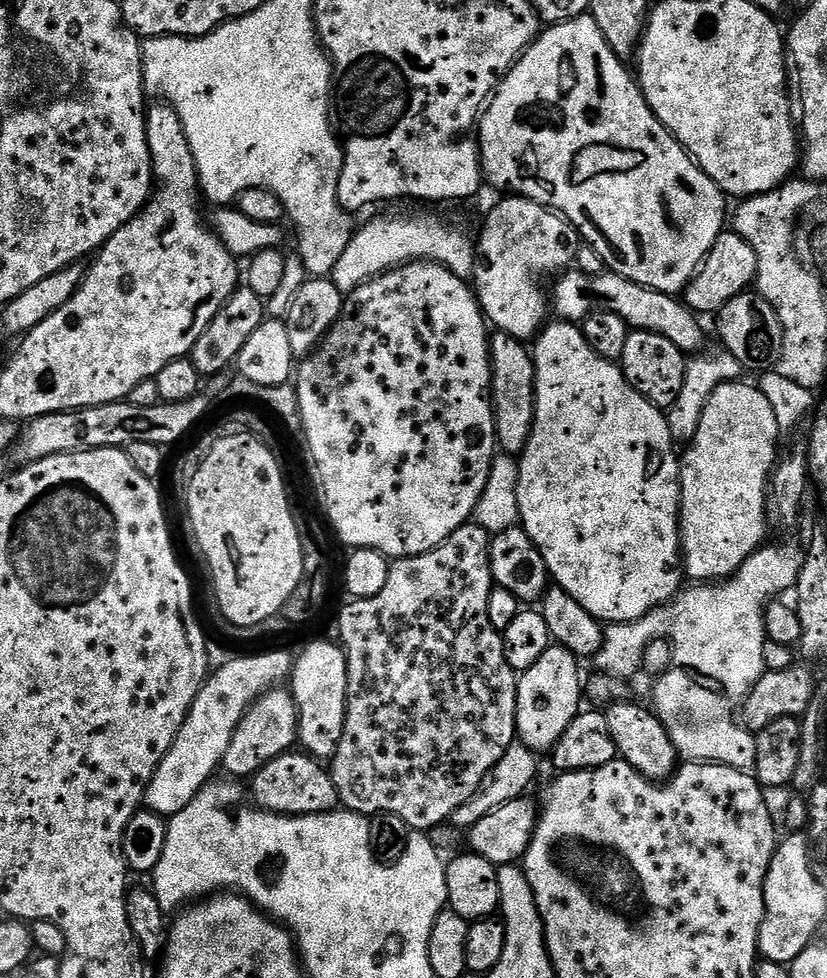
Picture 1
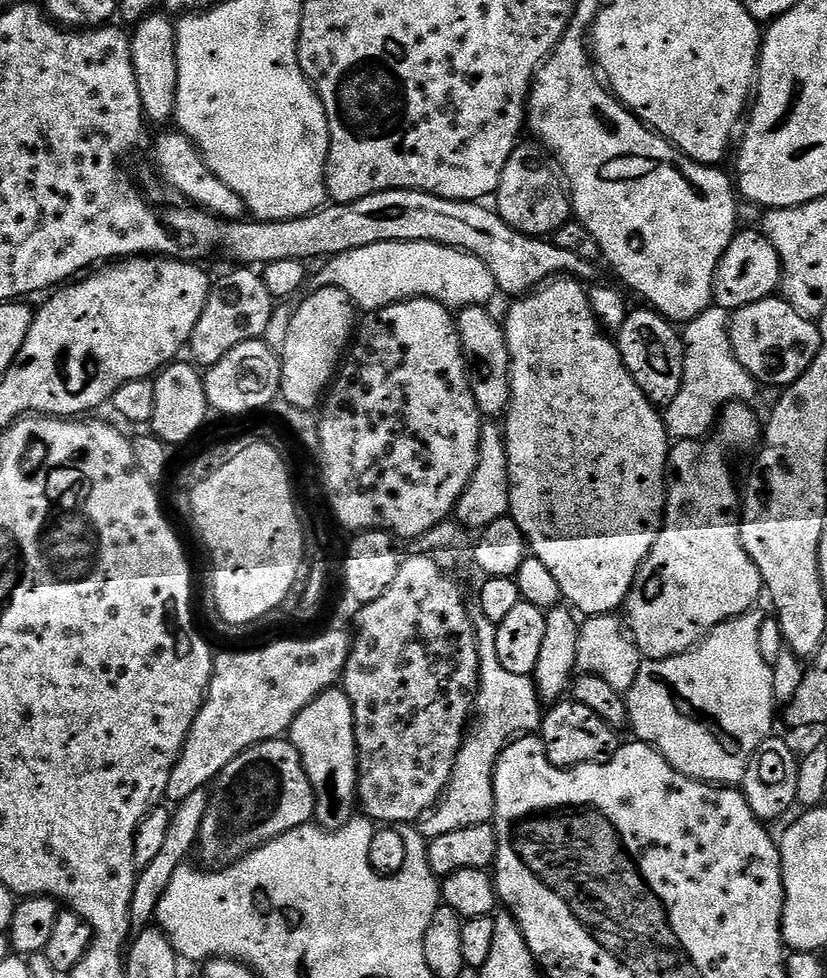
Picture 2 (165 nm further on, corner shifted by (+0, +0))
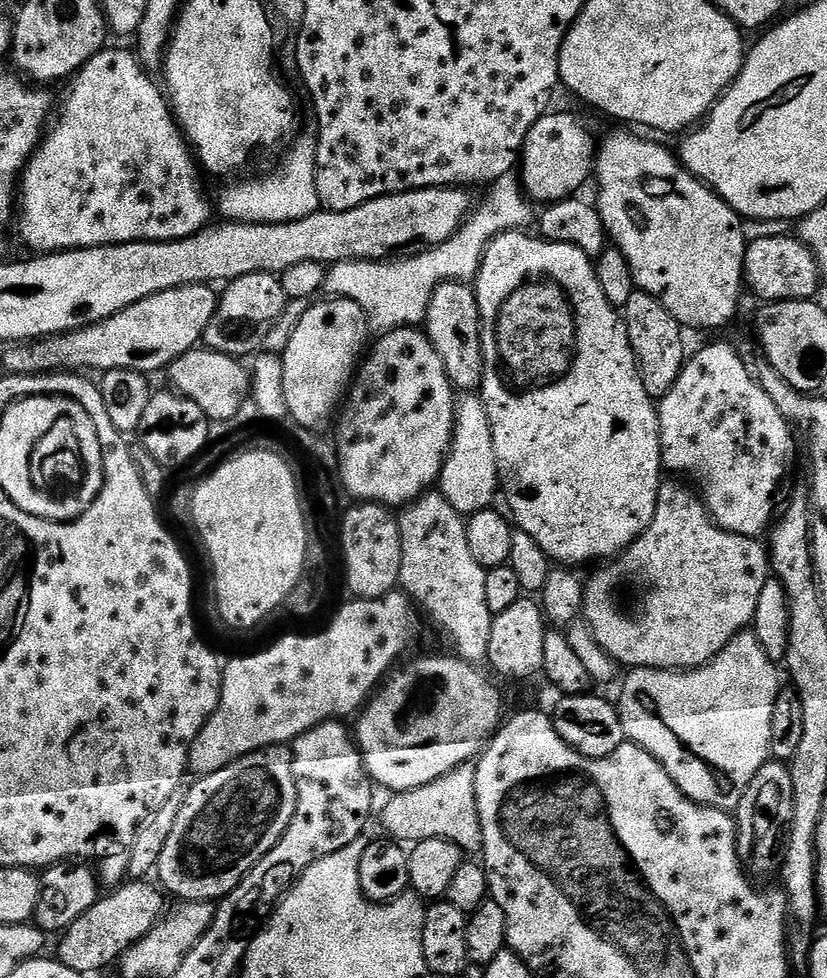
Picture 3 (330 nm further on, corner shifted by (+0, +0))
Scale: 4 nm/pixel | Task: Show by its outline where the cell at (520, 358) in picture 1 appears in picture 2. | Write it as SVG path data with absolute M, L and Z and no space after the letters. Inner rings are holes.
M471 304L469 308L459 309L456 316L456 329L464 347L464 362L468 365L468 385L474 394L474 402L478 406L481 417L500 418L507 413L508 403L512 397L510 390L510 350L504 337L503 323L499 319L495 320L488 311L487 307L479 304Z

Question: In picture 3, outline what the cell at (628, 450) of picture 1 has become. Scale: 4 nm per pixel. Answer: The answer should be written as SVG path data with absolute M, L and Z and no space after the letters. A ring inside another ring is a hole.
M517 230L495 236L484 251L474 281L484 355L484 373L478 395L486 406L486 414L492 423L494 454L500 475L500 492L502 500L508 503L507 511L515 527L521 532L530 534L530 538L534 538L534 542L542 546L549 560L560 566L588 564L591 560L604 562L625 552L648 529L650 522L654 522L654 510L662 483L660 413L652 397L646 394L646 386L640 377L640 367L636 365L636 355L630 346L624 317L608 301L606 294L602 294L602 286L598 286L593 261L574 246L550 242L536 234L527 236L528 234L527 231Z

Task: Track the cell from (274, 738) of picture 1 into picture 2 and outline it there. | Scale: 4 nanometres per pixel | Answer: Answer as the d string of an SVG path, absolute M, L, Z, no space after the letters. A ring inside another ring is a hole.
M203 788L194 790L190 798L179 801L171 809L172 817L170 818L170 830L166 830L166 839L158 849L158 854L150 866L139 869L134 894L130 898L130 922L132 923L131 931L138 933L143 928L149 927L155 921L158 902L162 902L162 894L166 894L166 886L170 886L170 878L174 878L174 870L182 866L193 855L200 838L200 827L202 818L206 818L208 809L209 793Z

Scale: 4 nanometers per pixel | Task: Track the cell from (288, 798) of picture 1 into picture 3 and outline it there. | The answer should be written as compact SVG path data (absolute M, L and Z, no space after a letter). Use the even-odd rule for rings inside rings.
M277 746L275 748L264 748L261 752L251 752L242 758L238 758L230 766L226 766L222 770L218 770L209 776L201 776L195 781L197 784L190 787L184 793L184 801L178 810L178 819L174 821L174 831L170 834L166 847L162 849L162 858L158 869L159 883L162 885L165 893L180 896L181 901L186 900L207 900L209 902L219 902L238 886L238 882L242 882L242 878L265 856L271 848L282 838L282 834L286 830L286 826L290 826L290 818L294 818L294 810L296 809L296 779L294 778L294 770L292 769L292 753L287 747Z

